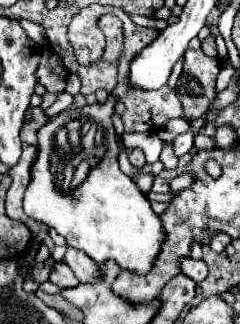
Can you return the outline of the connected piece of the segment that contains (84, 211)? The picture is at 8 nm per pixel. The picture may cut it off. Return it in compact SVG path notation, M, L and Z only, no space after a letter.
M108 96L106 104L84 106L74 112L84 112L90 122L102 126L106 134L106 154L98 166L94 166L88 178L74 192L60 192L54 184L54 176L50 172L50 154L54 148L54 136L60 130L60 120L70 120L72 112L64 112L52 118L38 132L38 158L32 166L32 180L24 194L24 212L54 228L60 236L66 238L68 246L82 250L96 264L104 264L106 260L114 260L122 270L130 270L134 274L150 272L156 256L160 254L162 242L166 238L166 230L162 226L160 216L150 208L148 198L138 190L138 186L120 170L118 166L118 140L112 126L116 100Z

